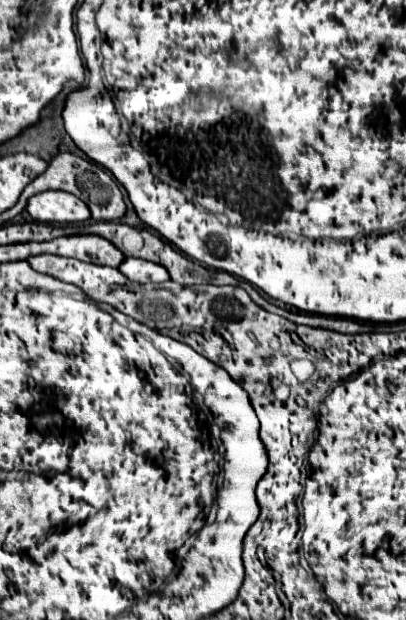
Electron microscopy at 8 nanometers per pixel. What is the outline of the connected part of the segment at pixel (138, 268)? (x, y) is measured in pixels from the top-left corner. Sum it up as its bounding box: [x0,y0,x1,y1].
[118,258,170,284]

